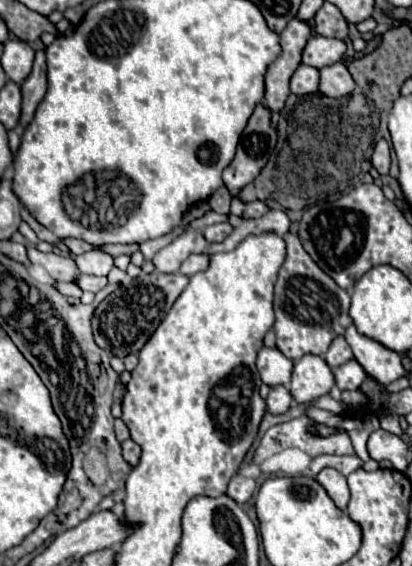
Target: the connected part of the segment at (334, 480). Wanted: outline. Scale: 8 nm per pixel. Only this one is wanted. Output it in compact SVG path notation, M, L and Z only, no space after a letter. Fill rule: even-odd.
M322 469L316 481L326 489L326 493L336 503L336 507L346 511L348 501L350 501L350 487L346 483L346 477L340 475L336 469Z

